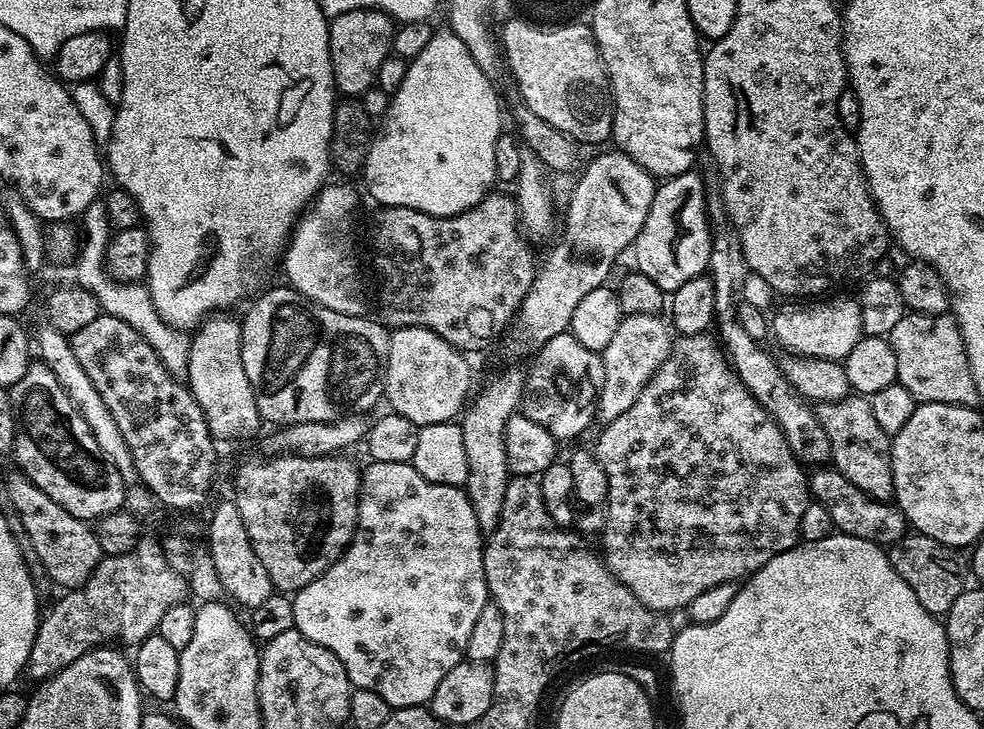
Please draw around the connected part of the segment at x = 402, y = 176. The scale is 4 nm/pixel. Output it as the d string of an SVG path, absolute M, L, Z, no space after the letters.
M449 30L433 31L430 42L426 42L426 50L422 50L422 54L418 54L410 61L406 70L406 78L402 78L402 86L398 86L398 90L391 93L388 112L382 120L384 125L381 126L380 132L378 128L372 137L371 144L368 145L362 179L364 179L365 186L368 187L369 194L380 203L380 206L384 208L413 208L431 216L457 216L470 210L475 204L483 202L485 196L493 191L492 184L497 183L494 170L494 146L502 135L500 100L496 97L496 88L492 84L495 83L481 70L478 62L474 62L470 50L466 50L466 42L462 42L462 38L458 38L458 35Z

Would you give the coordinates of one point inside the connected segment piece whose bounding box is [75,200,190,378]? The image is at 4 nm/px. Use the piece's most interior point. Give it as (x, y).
(132, 304)

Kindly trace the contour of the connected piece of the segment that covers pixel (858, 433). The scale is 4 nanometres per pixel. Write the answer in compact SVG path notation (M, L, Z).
M849 398L833 404L822 404L818 408L818 419L822 430L826 430L826 438L830 438L831 463L844 479L856 484L869 498L891 501L892 468L888 465L890 440L874 422L867 403L860 398Z

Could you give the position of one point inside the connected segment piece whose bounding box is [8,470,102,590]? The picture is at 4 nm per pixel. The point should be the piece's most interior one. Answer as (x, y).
(68, 549)

